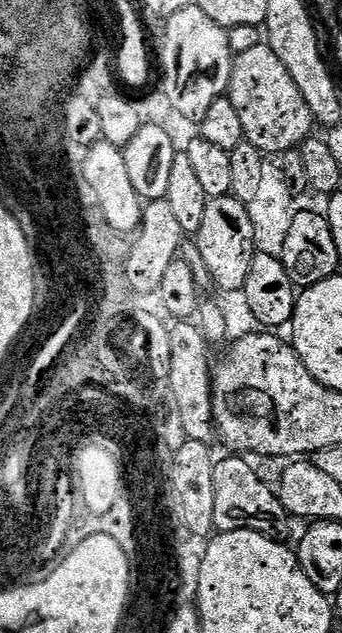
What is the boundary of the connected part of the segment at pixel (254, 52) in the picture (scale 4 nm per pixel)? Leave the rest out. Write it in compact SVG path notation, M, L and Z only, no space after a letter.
M259 44L249 48L233 59L230 67L230 88L228 97L236 106L240 116L242 137L247 143L261 150L263 155L276 156L285 150L298 148L311 137L312 117L304 96L300 94L276 52L269 44Z

